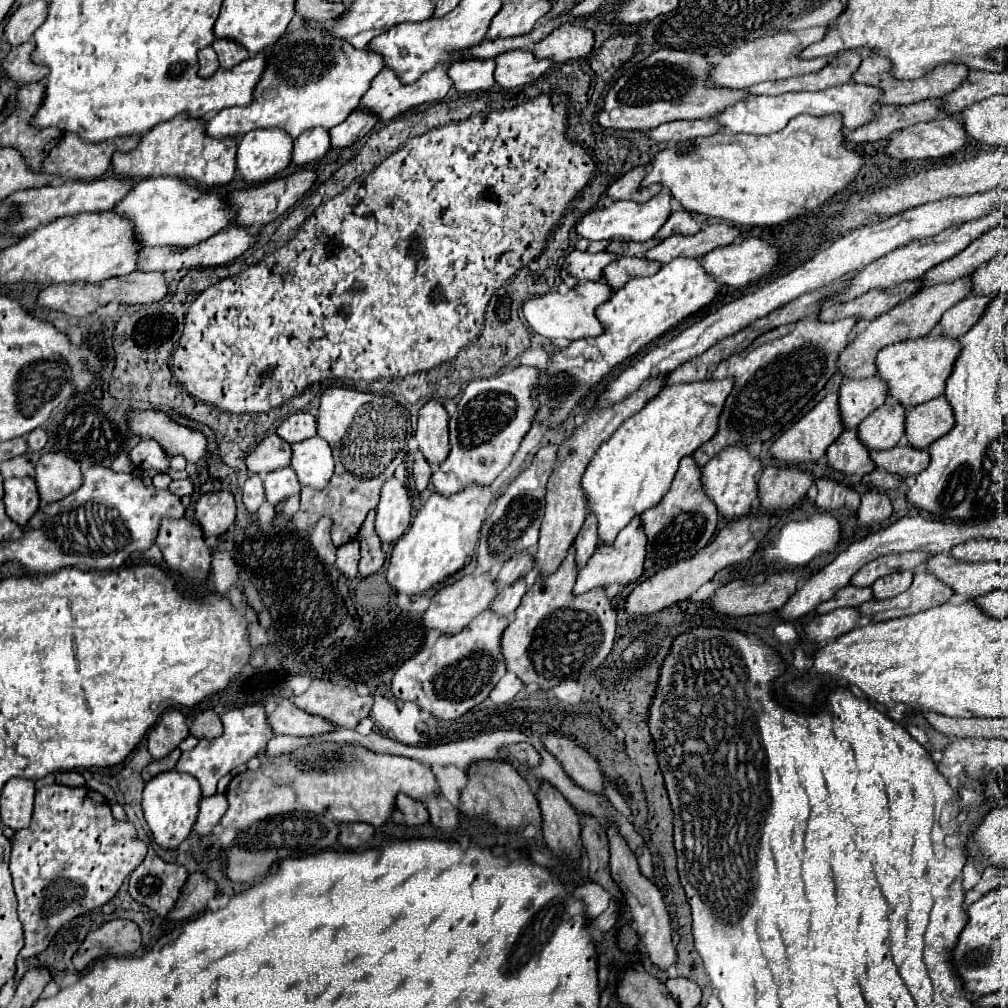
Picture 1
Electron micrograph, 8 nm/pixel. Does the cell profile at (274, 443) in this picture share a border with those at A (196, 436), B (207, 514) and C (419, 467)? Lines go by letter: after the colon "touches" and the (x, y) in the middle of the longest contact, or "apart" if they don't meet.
A: apart
B: apart
C: apart

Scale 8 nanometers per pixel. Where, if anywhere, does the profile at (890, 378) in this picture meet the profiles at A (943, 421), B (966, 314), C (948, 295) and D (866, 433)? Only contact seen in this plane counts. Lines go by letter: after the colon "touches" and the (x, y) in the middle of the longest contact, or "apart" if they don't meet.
A: touches (925, 402)
B: touches (946, 337)
C: touches (893, 344)
D: touches (897, 402)

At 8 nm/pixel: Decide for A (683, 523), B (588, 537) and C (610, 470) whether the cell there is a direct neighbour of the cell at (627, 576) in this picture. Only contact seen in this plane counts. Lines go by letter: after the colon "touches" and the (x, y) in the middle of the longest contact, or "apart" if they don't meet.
A: touches (643, 535)
B: touches (587, 560)
C: touches (618, 533)

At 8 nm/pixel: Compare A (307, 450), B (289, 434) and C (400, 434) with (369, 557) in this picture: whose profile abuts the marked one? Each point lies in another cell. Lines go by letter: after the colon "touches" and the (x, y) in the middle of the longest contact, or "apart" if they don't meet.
A: apart
B: apart
C: touches (363, 522)

